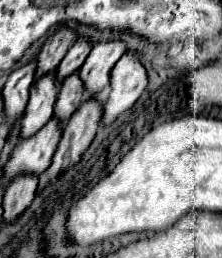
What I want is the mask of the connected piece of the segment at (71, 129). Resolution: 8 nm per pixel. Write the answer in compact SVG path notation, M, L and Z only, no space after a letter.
M89 97L69 119L69 123L65 125L65 133L63 139L59 143L59 149L53 157L51 167L41 173L41 183L39 189L43 189L45 185L49 185L49 181L53 177L57 177L61 171L73 167L83 151L89 147L89 143L93 141L99 121L101 121L101 113L103 113L103 103L97 97Z

